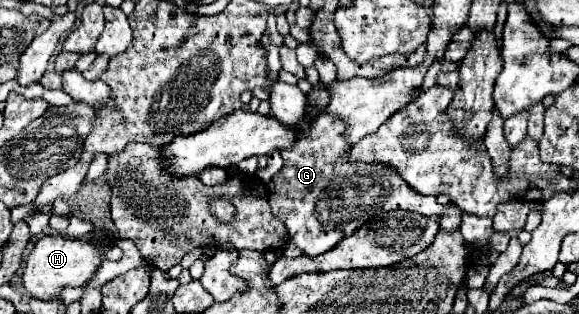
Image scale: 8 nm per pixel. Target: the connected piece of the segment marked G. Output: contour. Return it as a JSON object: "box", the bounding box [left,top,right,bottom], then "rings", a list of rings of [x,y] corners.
{"box":[269,112,449,256],"rings":[[[321,112],[315,118],[311,128],[313,130],[309,130],[309,132],[301,134],[301,138],[297,138],[293,148],[281,150],[283,168],[273,176],[273,190],[269,194],[271,212],[281,222],[285,222],[291,242],[297,244],[305,256],[319,256],[319,254],[333,250],[333,246],[337,246],[337,242],[341,242],[341,238],[353,234],[367,220],[379,216],[381,212],[407,210],[407,212],[419,212],[423,216],[435,216],[435,214],[443,216],[447,212],[449,206],[437,204],[435,196],[417,194],[397,174],[397,170],[389,170],[389,166],[381,166],[379,162],[369,164],[369,162],[353,162],[351,158],[345,158],[345,154],[349,152],[351,146],[349,146],[349,142],[345,142],[345,122],[341,122],[341,118],[333,118],[333,114]]]}

